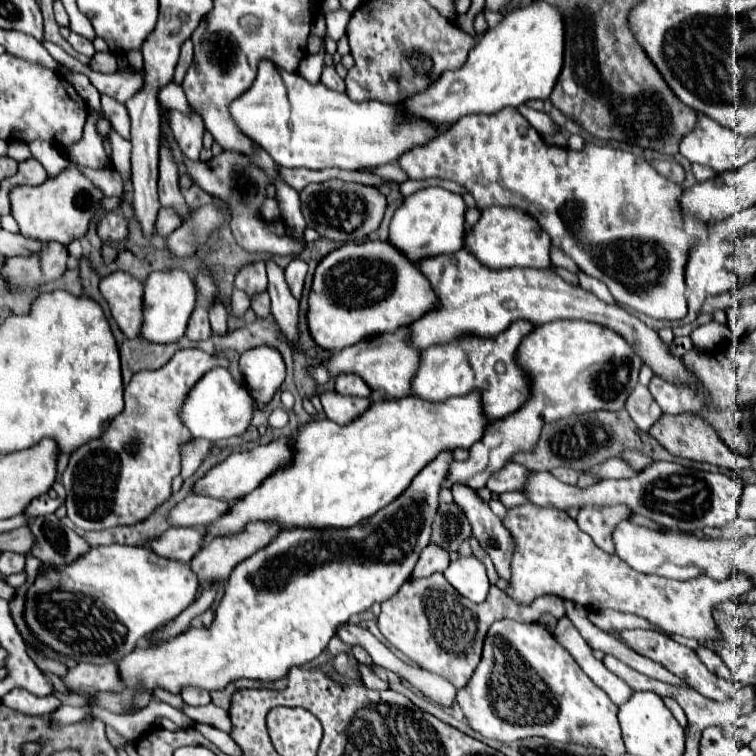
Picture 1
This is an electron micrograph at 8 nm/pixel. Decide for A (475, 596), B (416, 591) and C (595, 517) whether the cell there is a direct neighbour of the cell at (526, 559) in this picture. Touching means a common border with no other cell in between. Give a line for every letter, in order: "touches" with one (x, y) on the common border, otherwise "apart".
A: apart
B: touches (533, 599)
C: touches (592, 539)

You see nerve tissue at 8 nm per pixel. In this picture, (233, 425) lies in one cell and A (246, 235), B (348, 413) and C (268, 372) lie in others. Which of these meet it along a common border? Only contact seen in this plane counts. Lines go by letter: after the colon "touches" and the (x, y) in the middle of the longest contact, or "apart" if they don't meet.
A: apart
B: apart
C: touches (251, 396)

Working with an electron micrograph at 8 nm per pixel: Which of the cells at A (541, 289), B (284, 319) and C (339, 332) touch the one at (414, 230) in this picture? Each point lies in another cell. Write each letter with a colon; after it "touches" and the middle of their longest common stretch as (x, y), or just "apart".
A: touches (440, 254)
B: apart
C: touches (401, 253)

